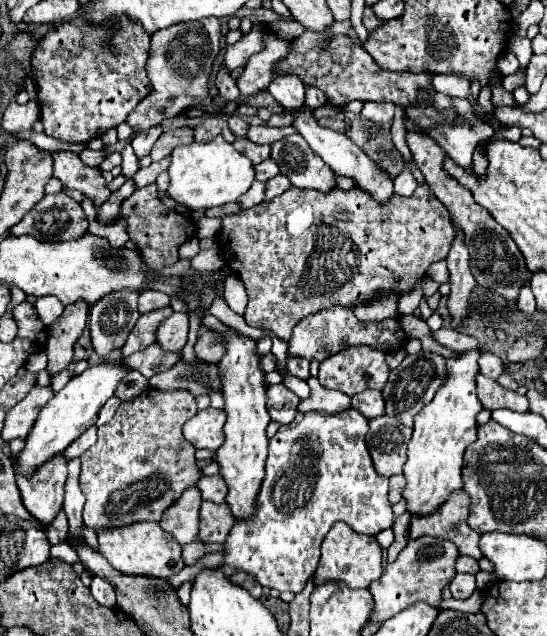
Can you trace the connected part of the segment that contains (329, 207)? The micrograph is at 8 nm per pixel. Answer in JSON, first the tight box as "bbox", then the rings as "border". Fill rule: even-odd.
{"bbox":[217,184,453,340],"border":[[[419,184],[409,198],[393,196],[389,202],[377,202],[359,186],[351,190],[333,188],[333,192],[315,192],[289,188],[271,202],[261,202],[253,208],[229,214],[223,218],[223,230],[217,236],[219,248],[231,270],[243,280],[249,296],[245,322],[255,328],[275,332],[289,340],[293,328],[307,316],[325,308],[343,306],[355,308],[359,304],[377,300],[381,296],[405,296],[425,276],[427,268],[443,260],[453,240],[453,224],[447,208],[429,192],[427,184]],[[327,220],[337,220],[339,230],[317,230],[313,226]]]}

